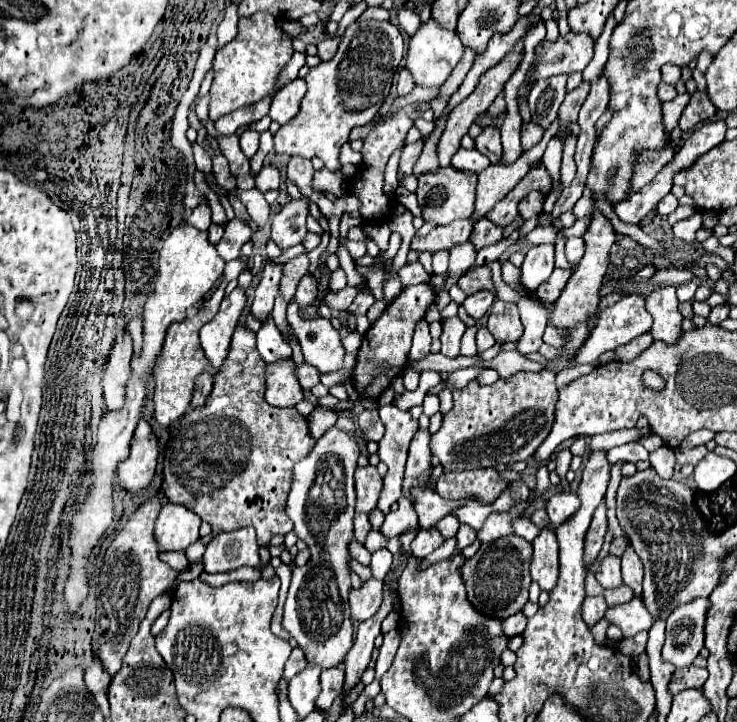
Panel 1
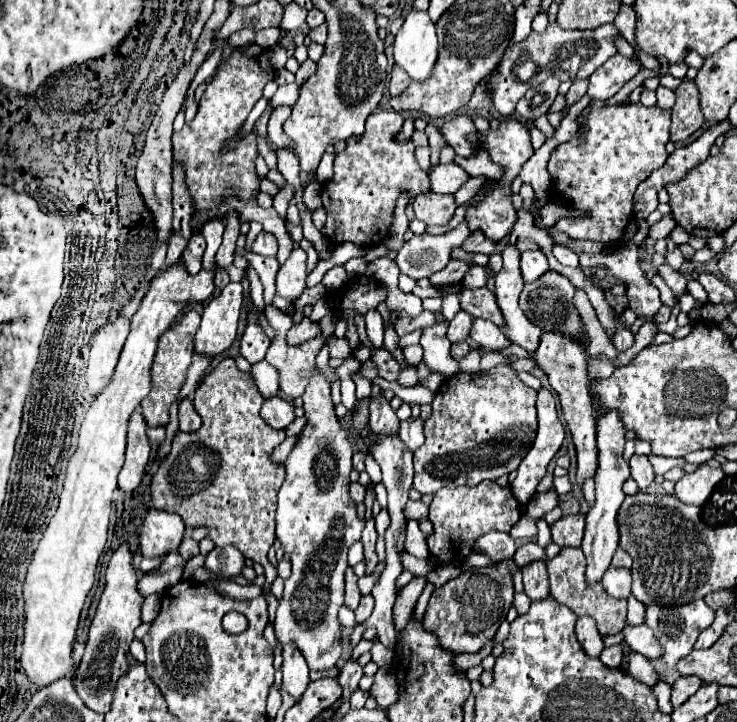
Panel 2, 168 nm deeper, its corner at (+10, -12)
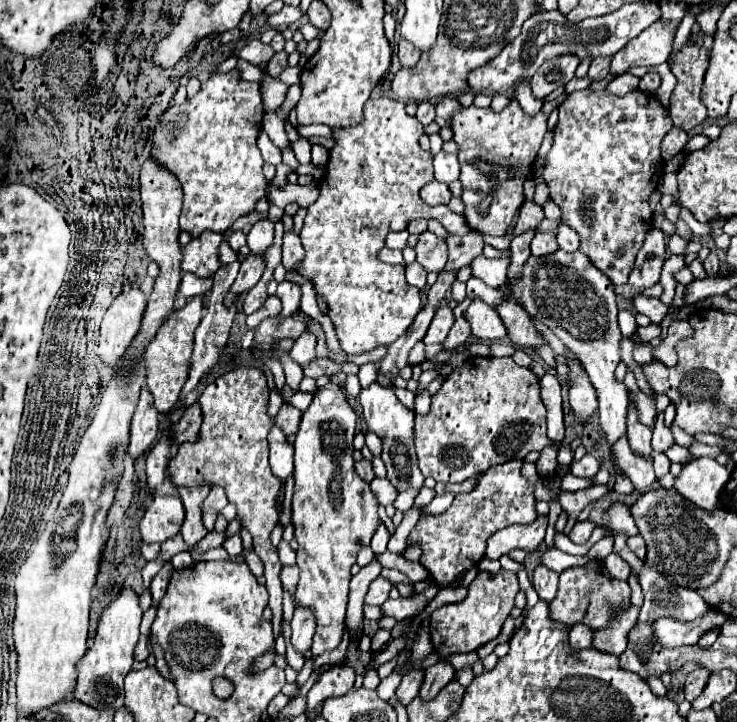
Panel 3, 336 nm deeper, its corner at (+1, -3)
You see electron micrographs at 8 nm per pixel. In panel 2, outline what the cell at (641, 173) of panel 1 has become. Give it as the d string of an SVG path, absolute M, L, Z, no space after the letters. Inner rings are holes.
M639 102L629 104L629 106L587 106L579 116L577 116L577 134L569 140L559 144L549 162L547 170L553 182L553 188L559 192L563 202L571 210L581 210L583 216L565 216L557 220L555 228L569 234L571 238L577 240L591 240L591 242L601 242L601 244L623 244L625 228L633 222L633 194L637 186L657 168L661 168L667 160L667 150L665 144L669 142L669 110L661 110L657 106L647 108ZM583 126L587 132L583 134Z

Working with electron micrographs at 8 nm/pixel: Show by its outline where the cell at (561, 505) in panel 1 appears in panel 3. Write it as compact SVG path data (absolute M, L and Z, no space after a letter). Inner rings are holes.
M586 519L586 521L576 521L576 525L570 529L568 537L572 539L572 543L582 545L582 543L586 543L586 541L590 539L594 527L596 527L596 525L594 525L590 519Z

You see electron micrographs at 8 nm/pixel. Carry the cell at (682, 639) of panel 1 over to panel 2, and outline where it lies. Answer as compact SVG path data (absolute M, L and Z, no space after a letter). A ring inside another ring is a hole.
M693 600L683 606L647 606L645 608L645 626L653 630L653 634L661 640L661 646L665 648L665 656L661 658L665 666L675 666L681 656L687 656L693 650L693 644L705 628L709 628L715 620L715 610L711 610L703 600Z

